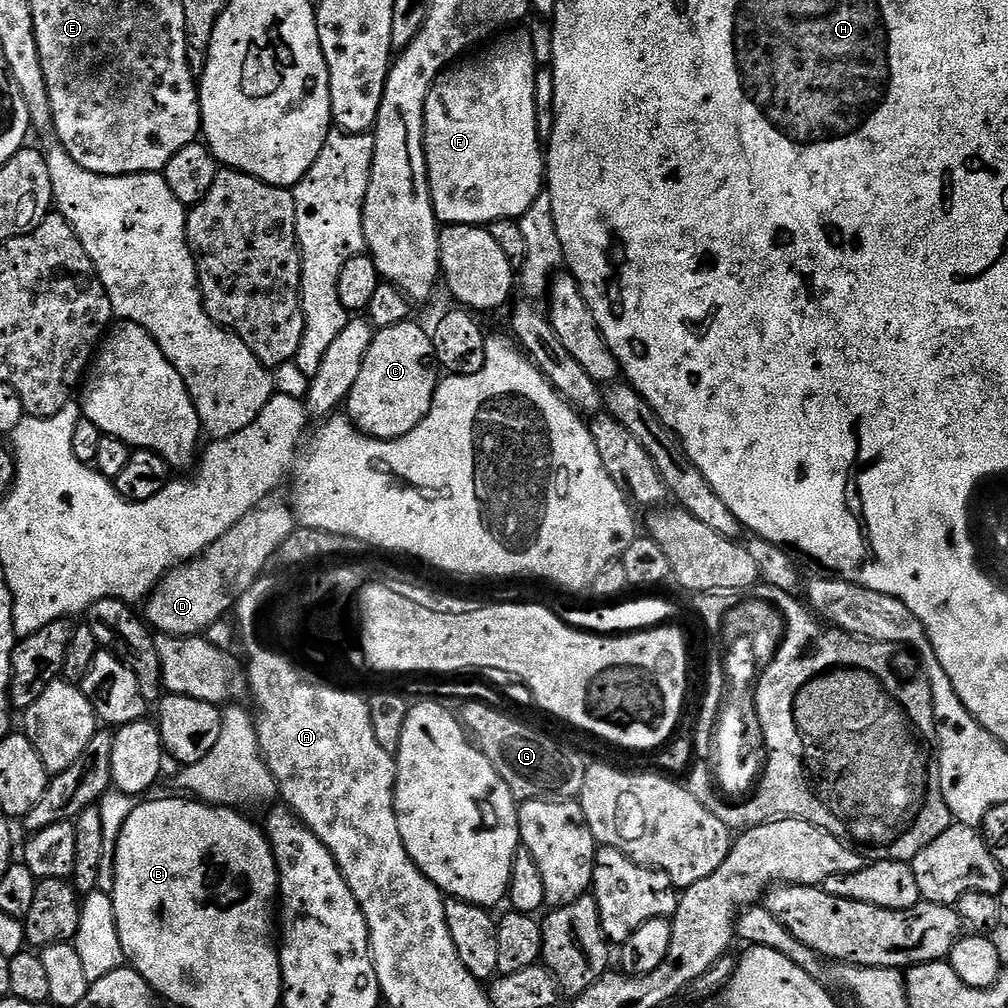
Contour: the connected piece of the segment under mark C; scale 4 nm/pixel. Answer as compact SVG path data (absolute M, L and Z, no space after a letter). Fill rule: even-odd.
M396 322L381 327L377 331L380 333L368 340L362 353L346 405L351 423L365 436L378 440L395 437L403 433L417 415L416 403L424 388L424 359L429 359L430 349L424 339L423 327L419 323L408 323Z

